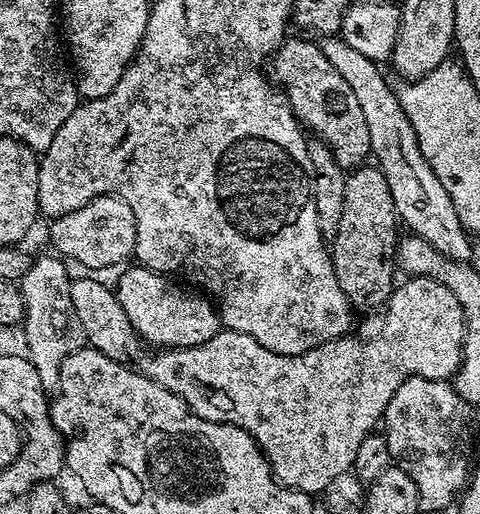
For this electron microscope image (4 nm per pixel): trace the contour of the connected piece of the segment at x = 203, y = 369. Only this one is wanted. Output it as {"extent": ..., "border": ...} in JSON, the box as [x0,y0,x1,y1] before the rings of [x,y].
{"extent":[138,275,464,493],"border":[[[413,275],[403,280],[405,283],[395,288],[392,296],[384,304],[379,313],[372,313],[360,327],[360,335],[349,333],[342,335],[338,339],[331,339],[314,349],[310,349],[305,355],[283,355],[274,353],[266,349],[266,345],[260,345],[246,333],[238,333],[231,329],[221,329],[210,341],[206,341],[197,347],[185,347],[183,349],[160,349],[155,352],[153,359],[144,359],[138,364],[139,370],[148,375],[158,385],[170,389],[175,395],[181,395],[188,403],[194,414],[202,417],[211,423],[229,423],[235,427],[241,427],[246,433],[250,433],[256,439],[261,451],[268,459],[268,464],[279,482],[285,487],[291,487],[294,491],[307,491],[317,493],[324,491],[339,475],[344,475],[353,470],[353,463],[359,446],[362,445],[364,438],[373,434],[377,430],[378,424],[384,418],[384,411],[390,405],[390,397],[412,375],[426,377],[427,379],[451,380],[455,376],[456,370],[460,367],[460,362],[464,356],[464,313],[462,305],[458,303],[458,297],[446,285],[434,281],[425,275]]]}

